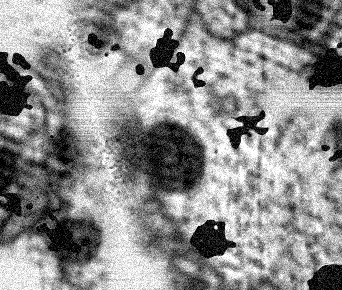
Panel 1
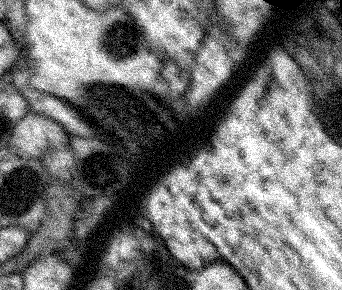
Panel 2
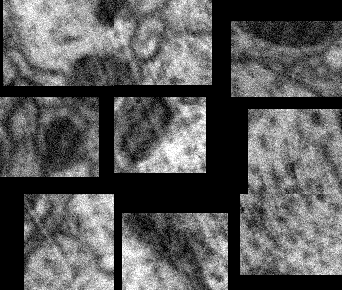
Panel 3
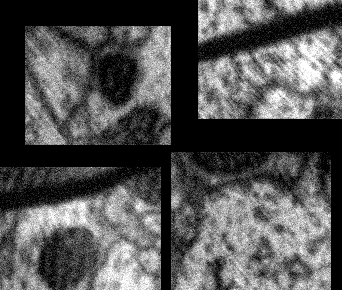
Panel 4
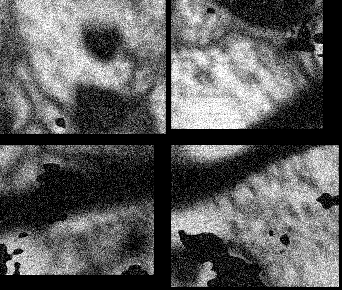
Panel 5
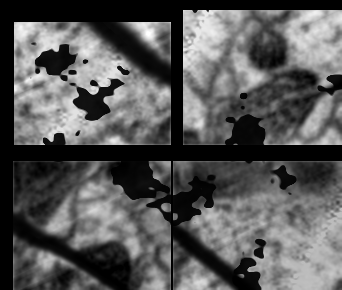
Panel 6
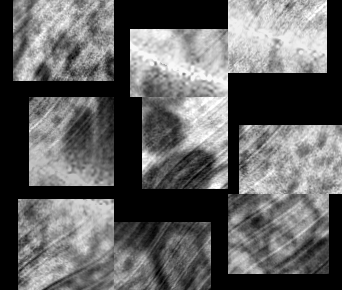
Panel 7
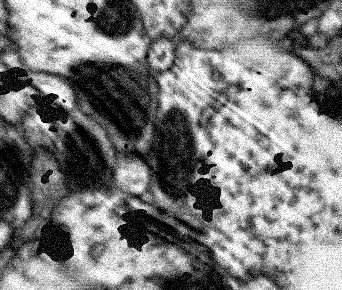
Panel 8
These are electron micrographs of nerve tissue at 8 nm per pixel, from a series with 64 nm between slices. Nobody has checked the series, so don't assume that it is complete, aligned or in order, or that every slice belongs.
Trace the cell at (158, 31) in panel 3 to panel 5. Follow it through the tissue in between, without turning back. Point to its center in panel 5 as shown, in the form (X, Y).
(144, 77)

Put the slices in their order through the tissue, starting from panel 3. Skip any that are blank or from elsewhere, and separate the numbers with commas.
3, 8, 5, 2, 1, 4, 6, 7

